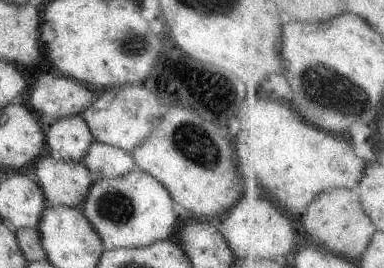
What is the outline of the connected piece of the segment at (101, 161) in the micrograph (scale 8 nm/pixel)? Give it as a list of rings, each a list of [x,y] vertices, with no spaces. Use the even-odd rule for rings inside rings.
[[[95,140],[81,162],[91,171],[94,180],[117,178],[137,169],[136,162],[128,151]]]

